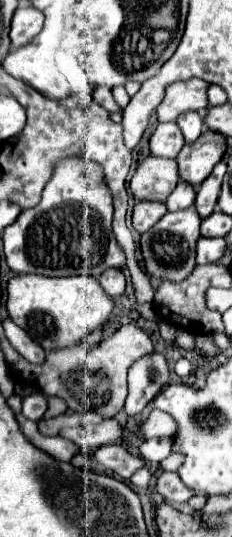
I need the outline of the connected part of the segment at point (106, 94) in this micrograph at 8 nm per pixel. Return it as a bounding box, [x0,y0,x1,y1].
[94,87,122,113]

